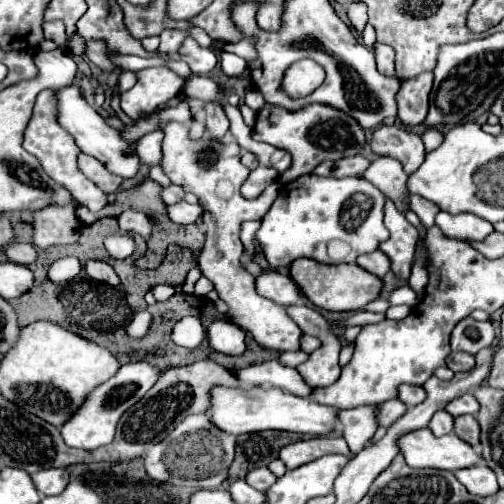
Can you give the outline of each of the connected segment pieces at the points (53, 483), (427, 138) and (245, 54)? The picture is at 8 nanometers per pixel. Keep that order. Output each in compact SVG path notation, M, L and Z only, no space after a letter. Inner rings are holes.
M48 468L48 470L40 470L40 472L32 474L32 480L40 494L56 496L66 488L70 476L68 476L68 470L64 470L64 468Z
M426 128L424 134L422 134L422 140L424 140L424 146L426 146L426 152L432 152L440 142L442 142L442 132L438 128Z
M242 38L242 40L236 42L236 44L222 44L222 50L234 52L234 54L242 56L248 64L258 58L258 52L256 52L256 38Z

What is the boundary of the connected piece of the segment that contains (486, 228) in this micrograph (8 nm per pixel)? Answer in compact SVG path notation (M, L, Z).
M440 212L436 216L436 226L448 238L458 238L458 240L484 240L488 234L494 232L490 222L468 212L462 212L456 216L450 212Z

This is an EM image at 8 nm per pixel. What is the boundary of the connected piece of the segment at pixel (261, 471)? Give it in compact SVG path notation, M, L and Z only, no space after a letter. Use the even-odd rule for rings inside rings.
M258 468L258 470L252 470L248 476L246 476L246 482L256 488L256 490L262 490L266 492L274 482L276 482L276 476L268 470L268 468Z

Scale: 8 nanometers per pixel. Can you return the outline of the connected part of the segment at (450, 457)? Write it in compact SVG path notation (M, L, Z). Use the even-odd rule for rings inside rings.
M430 428L406 432L398 438L400 454L412 468L438 468L458 470L470 468L480 460L480 454L472 446L466 446L456 434L434 436Z

